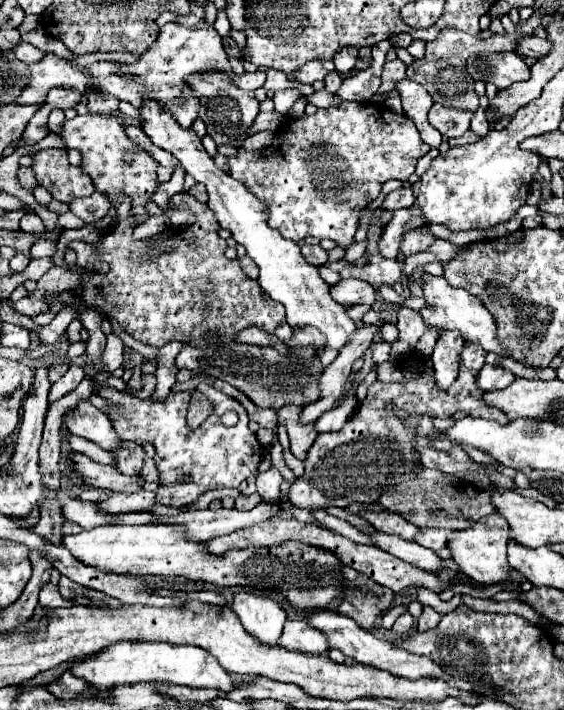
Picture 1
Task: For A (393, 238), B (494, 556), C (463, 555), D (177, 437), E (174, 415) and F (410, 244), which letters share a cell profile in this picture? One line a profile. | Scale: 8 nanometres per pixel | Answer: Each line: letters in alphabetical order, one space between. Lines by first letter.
A
B C
D E
F

